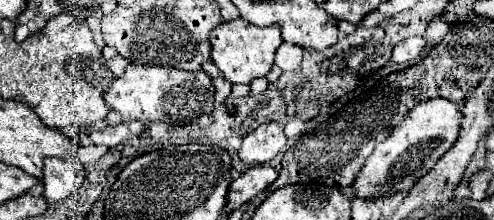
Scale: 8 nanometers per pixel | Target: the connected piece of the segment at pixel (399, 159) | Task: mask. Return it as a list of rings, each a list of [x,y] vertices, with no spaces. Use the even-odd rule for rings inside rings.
[[[430,98],[418,102],[392,130],[392,134],[368,156],[364,168],[360,170],[360,176],[356,176],[354,180],[356,196],[368,200],[368,196],[388,196],[392,192],[410,188],[414,180],[418,180],[418,176],[424,176],[424,172],[432,170],[436,160],[440,160],[440,156],[444,156],[444,152],[452,148],[452,144],[458,140],[462,120],[462,104],[450,102],[446,98]]]

